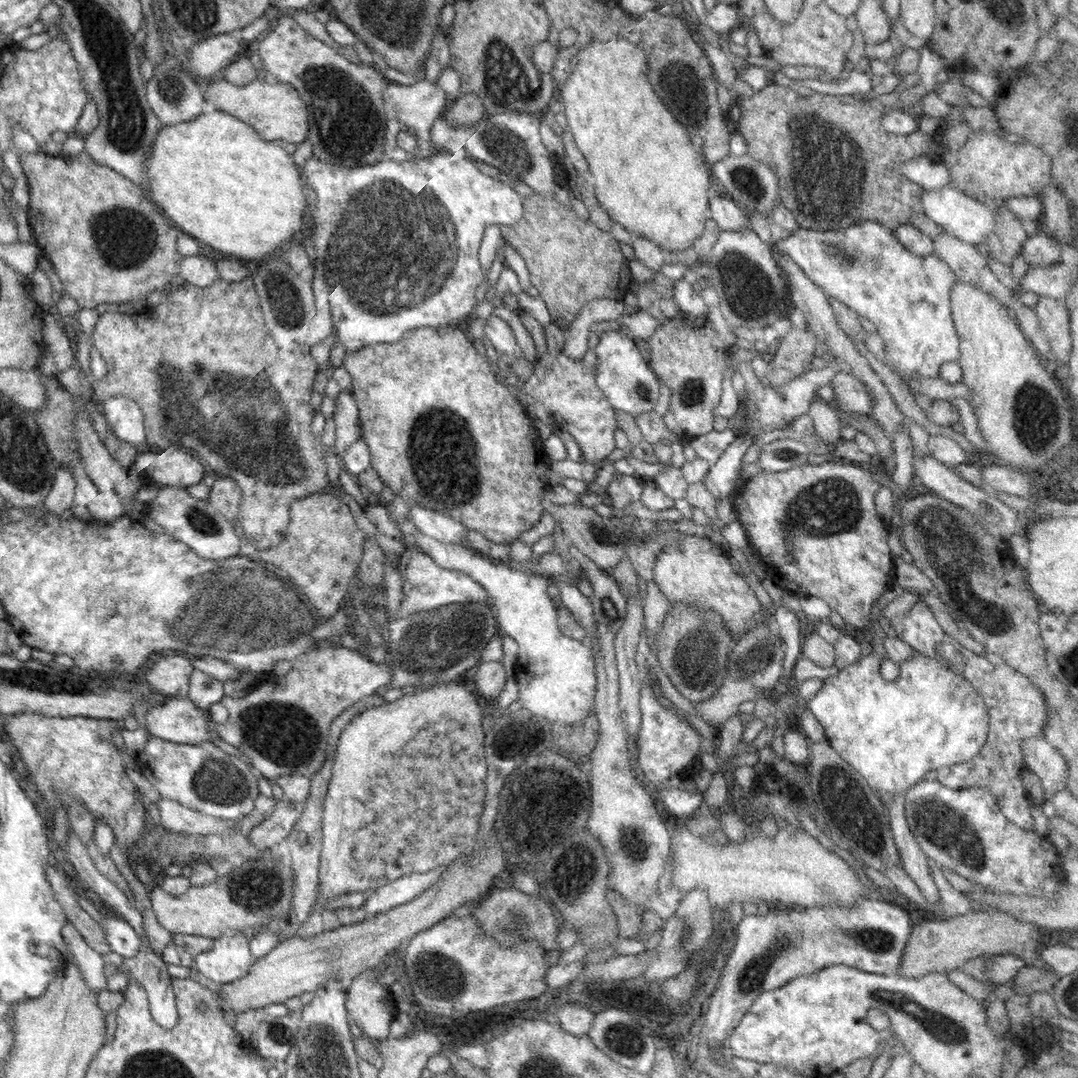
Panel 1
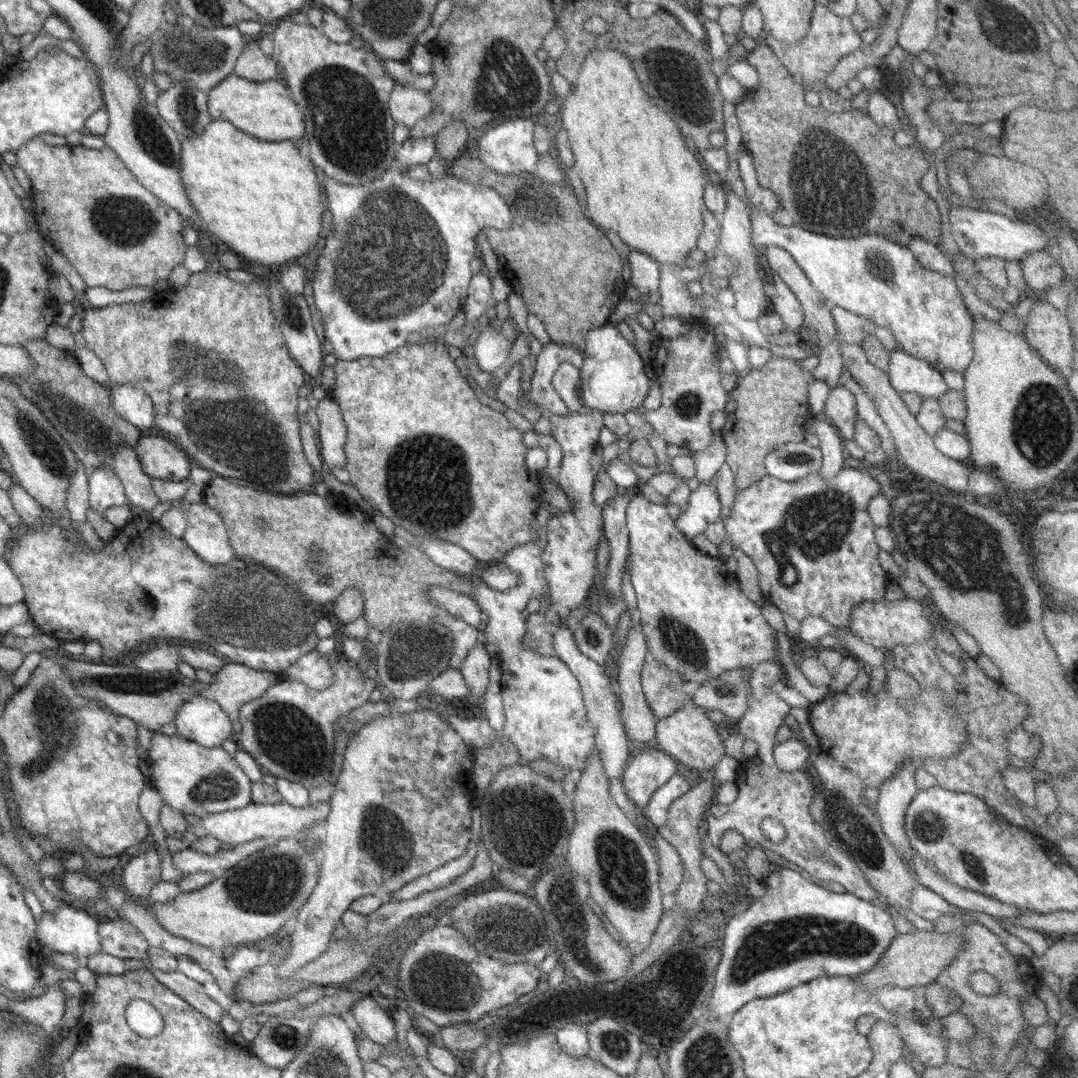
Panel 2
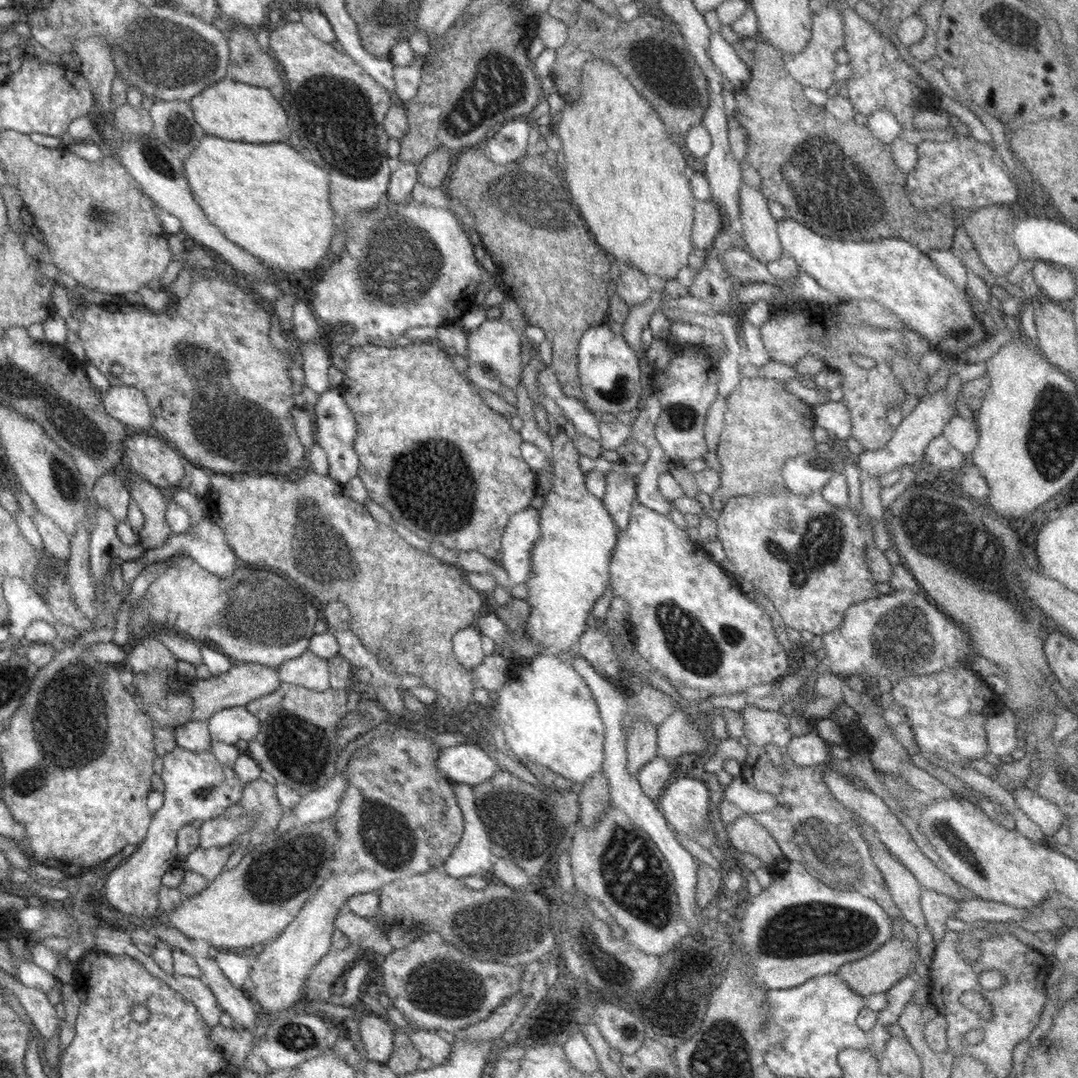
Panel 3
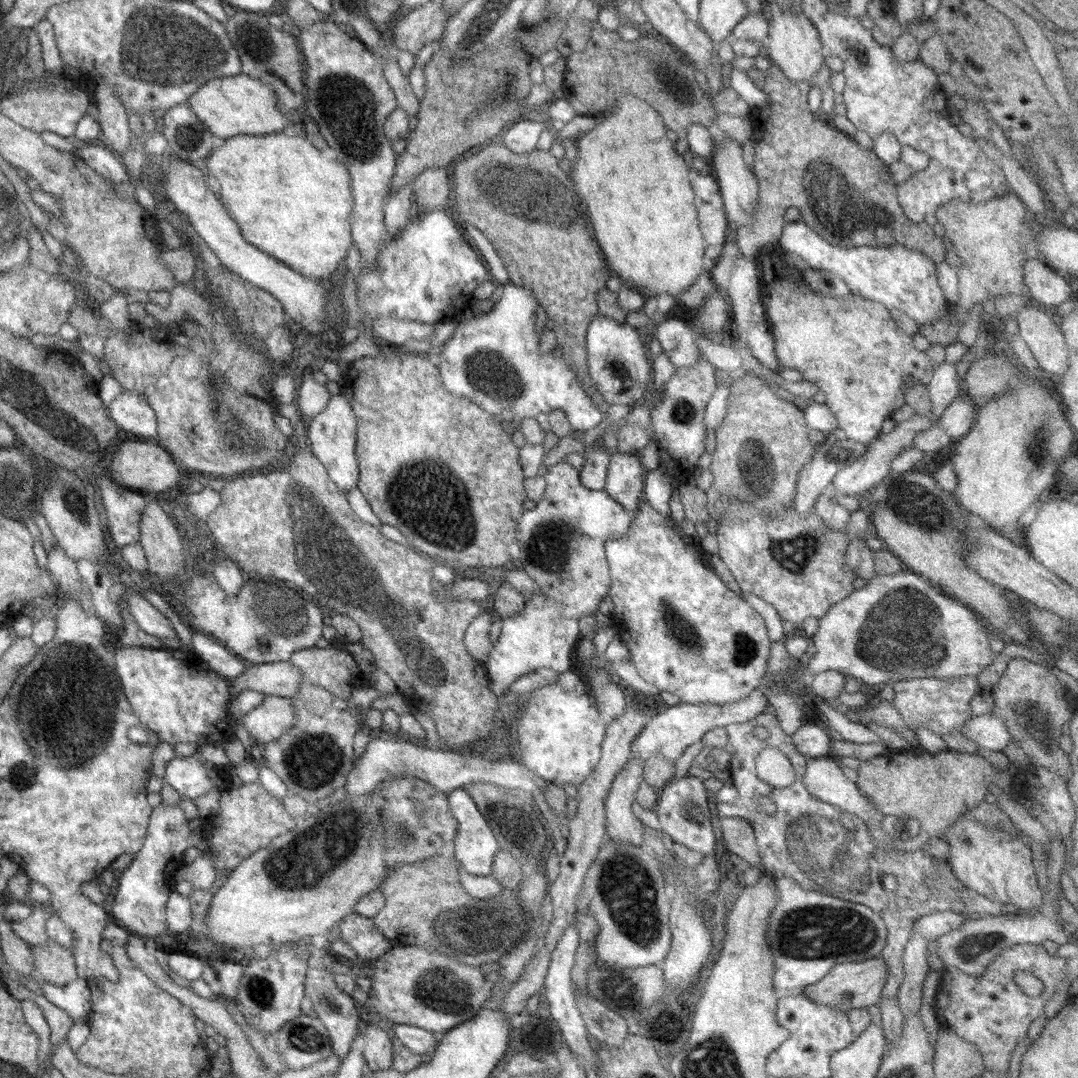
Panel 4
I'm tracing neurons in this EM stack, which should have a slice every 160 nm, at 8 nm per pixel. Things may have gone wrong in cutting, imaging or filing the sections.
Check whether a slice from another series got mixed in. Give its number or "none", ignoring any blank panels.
none

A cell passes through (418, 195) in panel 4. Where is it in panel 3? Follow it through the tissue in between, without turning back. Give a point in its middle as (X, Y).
(431, 172)

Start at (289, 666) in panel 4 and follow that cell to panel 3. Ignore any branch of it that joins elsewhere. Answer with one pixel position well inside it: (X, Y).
(237, 687)

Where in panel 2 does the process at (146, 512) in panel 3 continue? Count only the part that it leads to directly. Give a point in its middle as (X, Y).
(138, 485)

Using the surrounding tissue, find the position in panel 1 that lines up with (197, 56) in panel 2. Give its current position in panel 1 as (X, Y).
(188, 55)

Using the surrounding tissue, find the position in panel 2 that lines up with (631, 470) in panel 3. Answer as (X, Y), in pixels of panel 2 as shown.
(633, 466)

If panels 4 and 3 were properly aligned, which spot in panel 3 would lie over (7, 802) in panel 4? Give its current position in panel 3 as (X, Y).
(12, 804)

